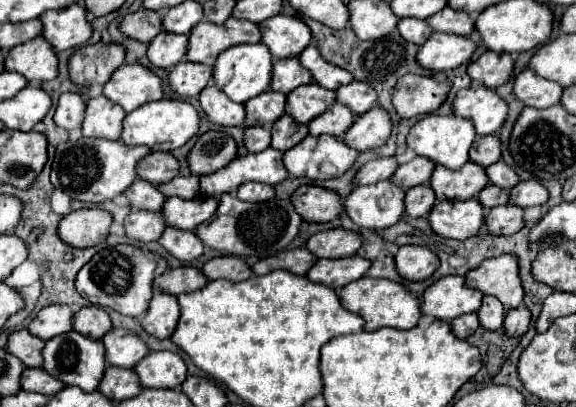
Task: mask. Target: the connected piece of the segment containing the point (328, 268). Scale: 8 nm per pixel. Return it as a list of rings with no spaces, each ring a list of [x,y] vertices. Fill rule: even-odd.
[[[359,255],[343,257],[343,259],[319,259],[309,269],[307,277],[315,283],[323,283],[333,289],[341,289],[347,283],[361,279],[369,267],[371,267],[371,261]]]

